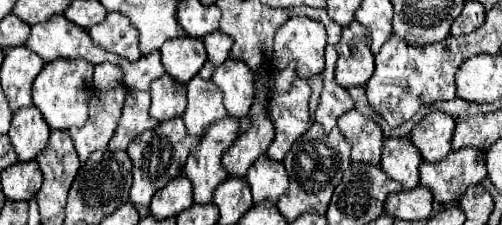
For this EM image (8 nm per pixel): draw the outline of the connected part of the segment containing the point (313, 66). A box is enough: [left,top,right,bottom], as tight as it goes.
[270,16,324,80]

